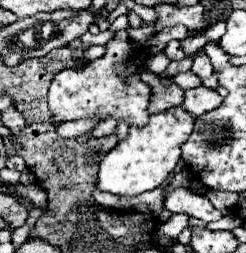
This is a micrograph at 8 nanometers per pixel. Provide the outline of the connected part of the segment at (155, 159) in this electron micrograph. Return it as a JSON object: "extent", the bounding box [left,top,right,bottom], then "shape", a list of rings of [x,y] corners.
{"extent":[99,106,195,196],"shape":[[[181,106],[169,108],[159,114],[151,114],[145,126],[131,126],[125,140],[121,140],[99,164],[99,190],[117,196],[137,196],[147,190],[155,190],[177,166],[181,158],[181,146],[193,132],[195,118]]]}

